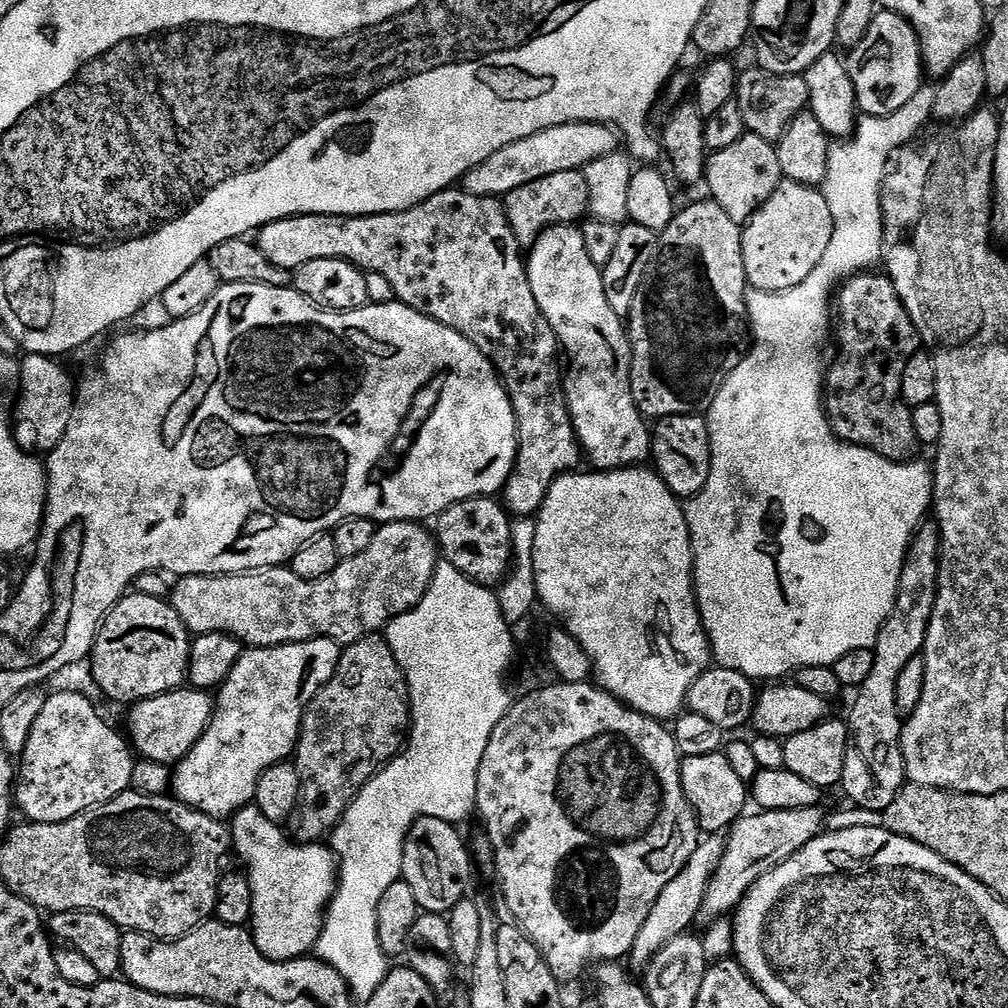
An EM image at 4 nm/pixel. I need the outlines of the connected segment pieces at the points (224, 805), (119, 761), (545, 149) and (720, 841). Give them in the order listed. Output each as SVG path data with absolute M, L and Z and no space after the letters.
M320 636L316 640L307 640L306 642L279 644L273 648L248 648L241 651L234 670L230 670L230 674L224 679L223 684L220 685L215 693L214 711L212 713L212 721L208 723L208 728L202 734L199 742L180 759L179 764L175 765L172 773L171 795L175 799L181 800L186 806L217 818L231 818L241 809L249 807L255 801L256 791L258 790L264 771L275 764L285 763L295 753L296 743L300 740L300 727L304 721L304 711L308 709L308 704L316 697L318 690L322 686L326 686L326 682L330 682L330 678L334 678L336 667L340 664L341 651L341 645L337 644L334 640L326 639L324 636Z
M53 692L49 695L46 706L42 706L42 714L38 714L34 730L30 730L30 742L26 742L26 750L19 761L18 783L14 788L14 800L19 811L20 808L24 811L25 821L33 824L66 822L131 789L136 765L133 749L123 735L120 737L100 717L99 710L91 703L94 704L89 697L82 694Z
M559 124L553 128L543 128L538 134L530 134L530 138L502 146L502 150L482 162L482 166L474 166L474 170L465 174L462 187L470 194L503 198L518 190L518 186L526 186L526 182L546 178L546 174L583 169L591 160L615 152L617 148L617 133L607 124Z
M720 834L705 835L694 850L694 854L690 854L690 862L686 862L684 869L668 883L666 890L658 894L658 902L654 902L646 922L642 922L642 930L638 930L638 938L634 938L634 946L630 953L633 969L647 969L658 953L668 947L668 943L674 938L685 935L691 929L688 927L692 923L694 925L697 923L702 902L710 886L710 878L724 853L724 841L725 837Z

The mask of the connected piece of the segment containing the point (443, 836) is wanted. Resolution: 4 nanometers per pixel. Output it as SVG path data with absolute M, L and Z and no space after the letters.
M423 816L413 824L404 847L402 878L414 890L414 898L424 912L447 914L459 900L469 895L474 860L469 845L459 836L453 825L445 820Z

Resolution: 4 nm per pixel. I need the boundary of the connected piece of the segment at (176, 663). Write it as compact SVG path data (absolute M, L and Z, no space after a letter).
M133 591L108 611L92 643L93 682L125 706L177 691L185 687L188 678L192 642L188 627L167 599Z

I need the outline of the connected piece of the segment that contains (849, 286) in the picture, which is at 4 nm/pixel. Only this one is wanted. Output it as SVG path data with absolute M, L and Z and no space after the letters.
M865 270L849 276L838 288L838 332L840 328L840 349L836 352L836 361L831 361L826 372L826 395L824 406L828 422L832 425L839 440L848 444L857 444L876 452L882 458L897 462L912 462L922 451L922 445L914 430L912 409L902 398L902 370L906 362L918 350L916 327L900 300L894 282L876 270Z

